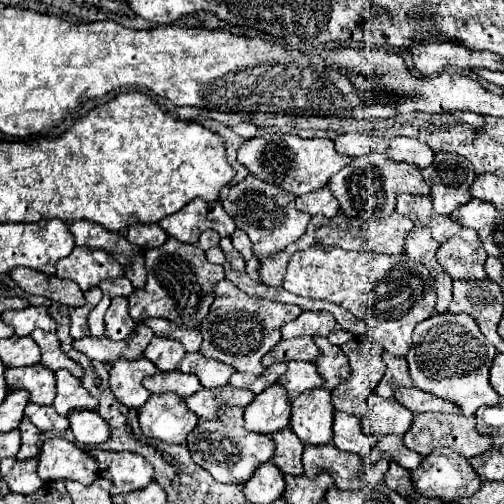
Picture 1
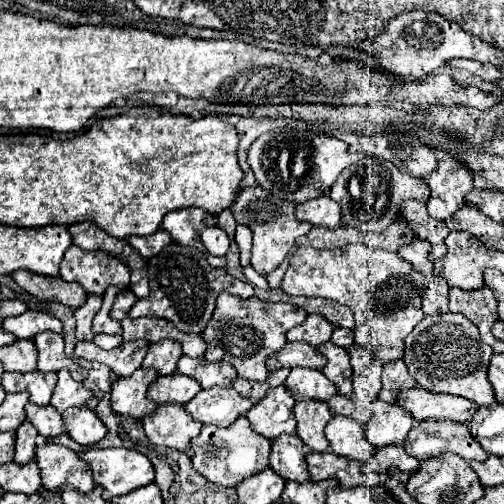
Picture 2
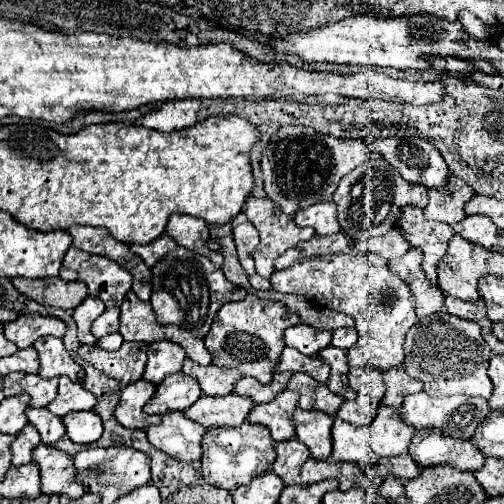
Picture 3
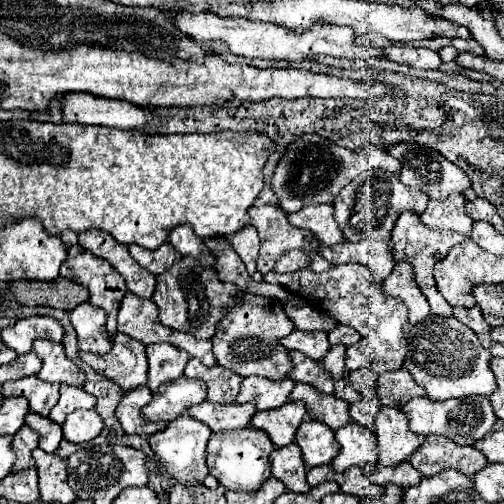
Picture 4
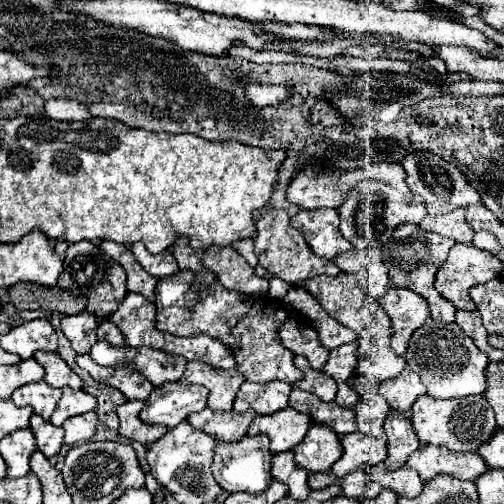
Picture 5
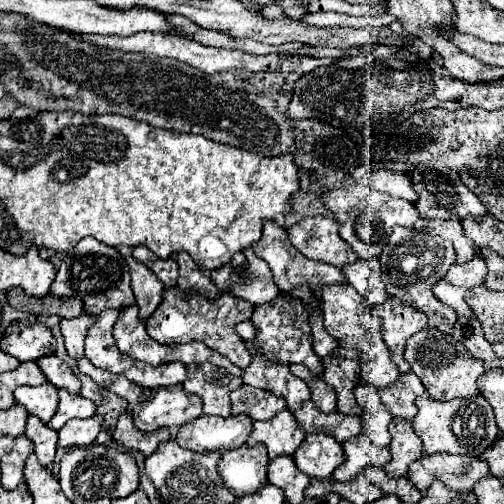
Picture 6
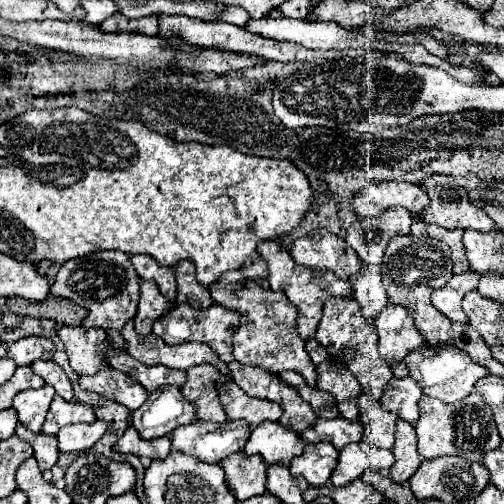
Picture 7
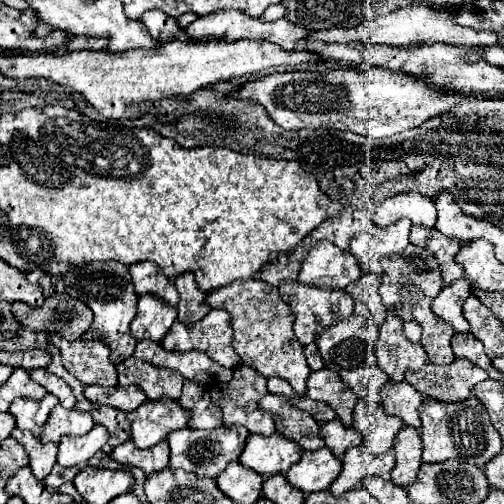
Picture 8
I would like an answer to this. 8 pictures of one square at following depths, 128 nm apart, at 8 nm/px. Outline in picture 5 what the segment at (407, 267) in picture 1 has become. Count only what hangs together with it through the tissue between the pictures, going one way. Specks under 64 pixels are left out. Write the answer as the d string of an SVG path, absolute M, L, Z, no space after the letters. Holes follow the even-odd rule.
M340 272L338 276L314 276L304 282L304 288L318 300L318 304L328 312L328 316L352 328L358 334L357 373L374 376L376 380L382 382L402 372L406 362L402 356L396 356L396 352L392 352L390 348L390 338L392 338L390 316L384 312L384 308L380 308L378 300L368 296L356 284L356 276L352 276L352 272Z

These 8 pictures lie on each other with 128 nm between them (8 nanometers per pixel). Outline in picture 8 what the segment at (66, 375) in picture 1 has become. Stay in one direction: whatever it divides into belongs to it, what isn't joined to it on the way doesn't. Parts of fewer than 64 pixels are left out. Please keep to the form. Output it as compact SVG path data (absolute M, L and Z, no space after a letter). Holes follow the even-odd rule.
M56 404L48 416L48 424L44 424L44 432L40 434L40 440L44 444L60 442L60 438L64 434L80 436L80 434L92 430L92 426L94 426L94 420L88 412L80 412L76 408L66 410L60 404Z

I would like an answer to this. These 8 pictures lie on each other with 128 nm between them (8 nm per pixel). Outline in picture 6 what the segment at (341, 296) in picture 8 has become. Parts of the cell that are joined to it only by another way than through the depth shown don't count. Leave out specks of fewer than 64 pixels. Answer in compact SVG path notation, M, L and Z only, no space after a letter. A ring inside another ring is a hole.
M264 220L264 230L262 230L262 238L258 242L252 244L252 250L258 258L262 258L270 270L272 270L272 276L274 276L274 284L290 294L290 296L296 296L300 298L302 302L310 304L312 308L320 308L320 302L322 302L322 286L324 284L340 284L344 282L344 274L340 268L336 266L330 266L330 264L324 264L324 262L318 262L318 260L308 260L298 248L294 248L288 240L288 232L286 228L282 228L276 220Z

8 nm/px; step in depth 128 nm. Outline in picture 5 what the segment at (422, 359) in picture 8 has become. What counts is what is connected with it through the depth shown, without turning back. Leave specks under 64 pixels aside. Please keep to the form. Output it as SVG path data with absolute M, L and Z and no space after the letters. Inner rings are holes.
M388 286L388 292L378 302L392 320L392 348L396 354L404 356L412 332L420 328L420 324L424 324L430 316L428 304L416 292L396 286Z

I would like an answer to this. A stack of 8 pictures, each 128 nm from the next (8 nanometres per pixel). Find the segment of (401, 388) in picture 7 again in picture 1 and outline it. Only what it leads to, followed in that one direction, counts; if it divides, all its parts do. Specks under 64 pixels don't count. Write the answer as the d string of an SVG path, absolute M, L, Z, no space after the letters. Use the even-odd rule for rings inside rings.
M384 352L382 360L386 362L386 372L384 372L384 378L380 380L380 384L376 388L378 396L392 398L396 388L412 386L412 378L410 378L410 372L408 372L406 358L398 358L398 356L392 356L392 354Z

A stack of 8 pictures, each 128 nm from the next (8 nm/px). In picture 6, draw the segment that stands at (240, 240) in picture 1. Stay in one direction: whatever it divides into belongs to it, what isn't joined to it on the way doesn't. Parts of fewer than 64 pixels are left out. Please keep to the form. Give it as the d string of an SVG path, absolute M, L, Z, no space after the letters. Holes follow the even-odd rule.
M244 248L244 254L248 262L246 274L239 284L233 286L228 293L252 302L254 306L272 302L280 290L272 282L272 274L268 272L268 264L262 262L258 256L254 256L252 248Z

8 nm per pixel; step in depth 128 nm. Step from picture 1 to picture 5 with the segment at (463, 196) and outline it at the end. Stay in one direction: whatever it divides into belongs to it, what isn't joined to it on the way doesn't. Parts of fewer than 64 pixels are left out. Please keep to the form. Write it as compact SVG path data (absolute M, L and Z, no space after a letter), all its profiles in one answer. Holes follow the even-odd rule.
M458 208L456 212L450 214L426 214L422 228L430 232L438 232L442 236L452 236L456 242L462 244L472 242L474 236L472 226L464 218L464 208Z

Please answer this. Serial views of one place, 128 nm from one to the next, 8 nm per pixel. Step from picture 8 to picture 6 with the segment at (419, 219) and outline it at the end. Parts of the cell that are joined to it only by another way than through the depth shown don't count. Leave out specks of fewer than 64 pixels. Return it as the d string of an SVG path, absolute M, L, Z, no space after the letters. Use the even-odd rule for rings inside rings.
M382 170L382 192L384 190L388 190L390 196L404 198L408 202L416 202L418 200L418 194L414 192L414 186L412 186L412 180L410 180L408 174Z

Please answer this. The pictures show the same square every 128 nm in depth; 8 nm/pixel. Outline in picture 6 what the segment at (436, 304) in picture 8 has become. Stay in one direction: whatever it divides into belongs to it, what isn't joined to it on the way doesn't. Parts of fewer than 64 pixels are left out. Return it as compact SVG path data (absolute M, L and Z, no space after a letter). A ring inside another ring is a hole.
M474 254L468 264L452 264L446 276L438 280L432 290L436 298L452 306L458 316L472 316L472 308L466 304L464 292L472 286L482 284L486 272L488 272L488 266L484 256Z

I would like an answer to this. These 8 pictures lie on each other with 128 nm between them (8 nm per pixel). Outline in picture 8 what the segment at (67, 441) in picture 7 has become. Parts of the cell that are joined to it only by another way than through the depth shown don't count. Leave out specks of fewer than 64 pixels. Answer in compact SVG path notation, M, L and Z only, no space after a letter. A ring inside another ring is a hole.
M94 426L84 436L64 436L64 440L60 440L58 464L82 466L106 444L106 440L108 440L108 432L104 426Z

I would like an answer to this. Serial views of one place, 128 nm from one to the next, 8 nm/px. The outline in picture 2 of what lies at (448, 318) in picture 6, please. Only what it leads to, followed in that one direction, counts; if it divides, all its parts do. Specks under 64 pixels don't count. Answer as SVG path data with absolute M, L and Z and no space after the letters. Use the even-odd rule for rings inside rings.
M406 200L402 204L400 214L408 222L408 226L414 230L414 234L418 238L428 240L432 244L432 250L430 250L432 260L438 260L438 258L442 258L446 254L444 238L450 234L450 230L446 226L446 222L428 216L426 204L416 202L416 200Z

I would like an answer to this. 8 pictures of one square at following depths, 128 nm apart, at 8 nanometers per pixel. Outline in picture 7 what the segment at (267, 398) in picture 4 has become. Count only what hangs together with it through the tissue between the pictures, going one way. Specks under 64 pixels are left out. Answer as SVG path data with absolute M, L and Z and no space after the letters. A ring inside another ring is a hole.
M230 382L220 388L220 402L228 414L230 420L244 418L250 426L258 426L264 420L278 422L282 416L282 408L276 402L250 398L236 386L236 382Z

